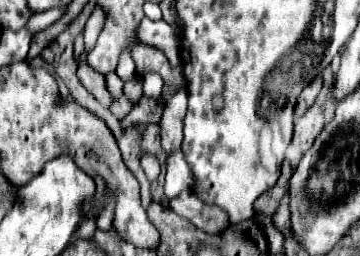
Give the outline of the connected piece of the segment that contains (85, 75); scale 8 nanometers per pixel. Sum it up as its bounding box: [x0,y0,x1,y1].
[79,62,113,108]

